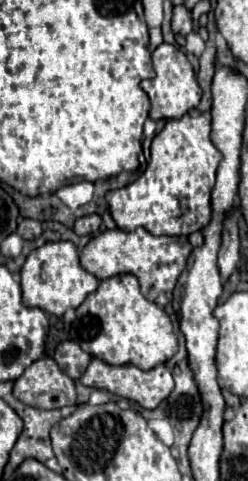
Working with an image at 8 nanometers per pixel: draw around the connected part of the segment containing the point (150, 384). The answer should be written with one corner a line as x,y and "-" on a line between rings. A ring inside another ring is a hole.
92,359
92,363
88,365
86,373
80,377
82,385
86,387
96,387
96,389
106,389
114,395
126,397
130,401
136,401
138,405
142,405
144,409
156,409
174,389
174,379
172,373
168,371
166,365
156,365
150,371
140,371
134,365
122,365
122,367
112,367
100,359

